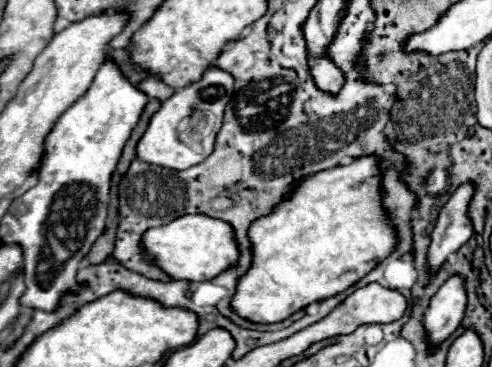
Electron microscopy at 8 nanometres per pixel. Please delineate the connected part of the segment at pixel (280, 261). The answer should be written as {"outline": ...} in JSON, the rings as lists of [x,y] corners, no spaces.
{"outline":[[[376,156],[302,176],[282,204],[248,228],[252,264],[236,282],[230,308],[254,324],[286,320],[312,302],[336,296],[368,274],[396,248],[396,236],[380,204]]]}

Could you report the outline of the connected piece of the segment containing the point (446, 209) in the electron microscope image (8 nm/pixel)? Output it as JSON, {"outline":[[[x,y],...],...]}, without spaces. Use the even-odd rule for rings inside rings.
{"outline":[[[462,184],[448,202],[440,208],[428,246],[428,270],[436,274],[440,266],[472,236],[472,224],[468,218],[468,202],[474,194],[472,184]]]}

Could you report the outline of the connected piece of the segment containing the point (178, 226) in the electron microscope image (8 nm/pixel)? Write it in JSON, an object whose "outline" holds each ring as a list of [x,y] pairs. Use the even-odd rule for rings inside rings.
{"outline":[[[186,214],[164,226],[148,228],[140,238],[140,248],[144,256],[150,258],[150,262],[158,266],[164,274],[168,274],[172,280],[188,282],[212,280],[238,260],[232,226],[204,214]]]}

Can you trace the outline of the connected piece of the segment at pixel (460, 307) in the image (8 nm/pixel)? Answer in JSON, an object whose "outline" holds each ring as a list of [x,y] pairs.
{"outline":[[[450,276],[440,290],[432,296],[428,310],[424,312],[422,326],[428,346],[440,346],[448,336],[456,332],[464,318],[466,292],[462,276]]]}

